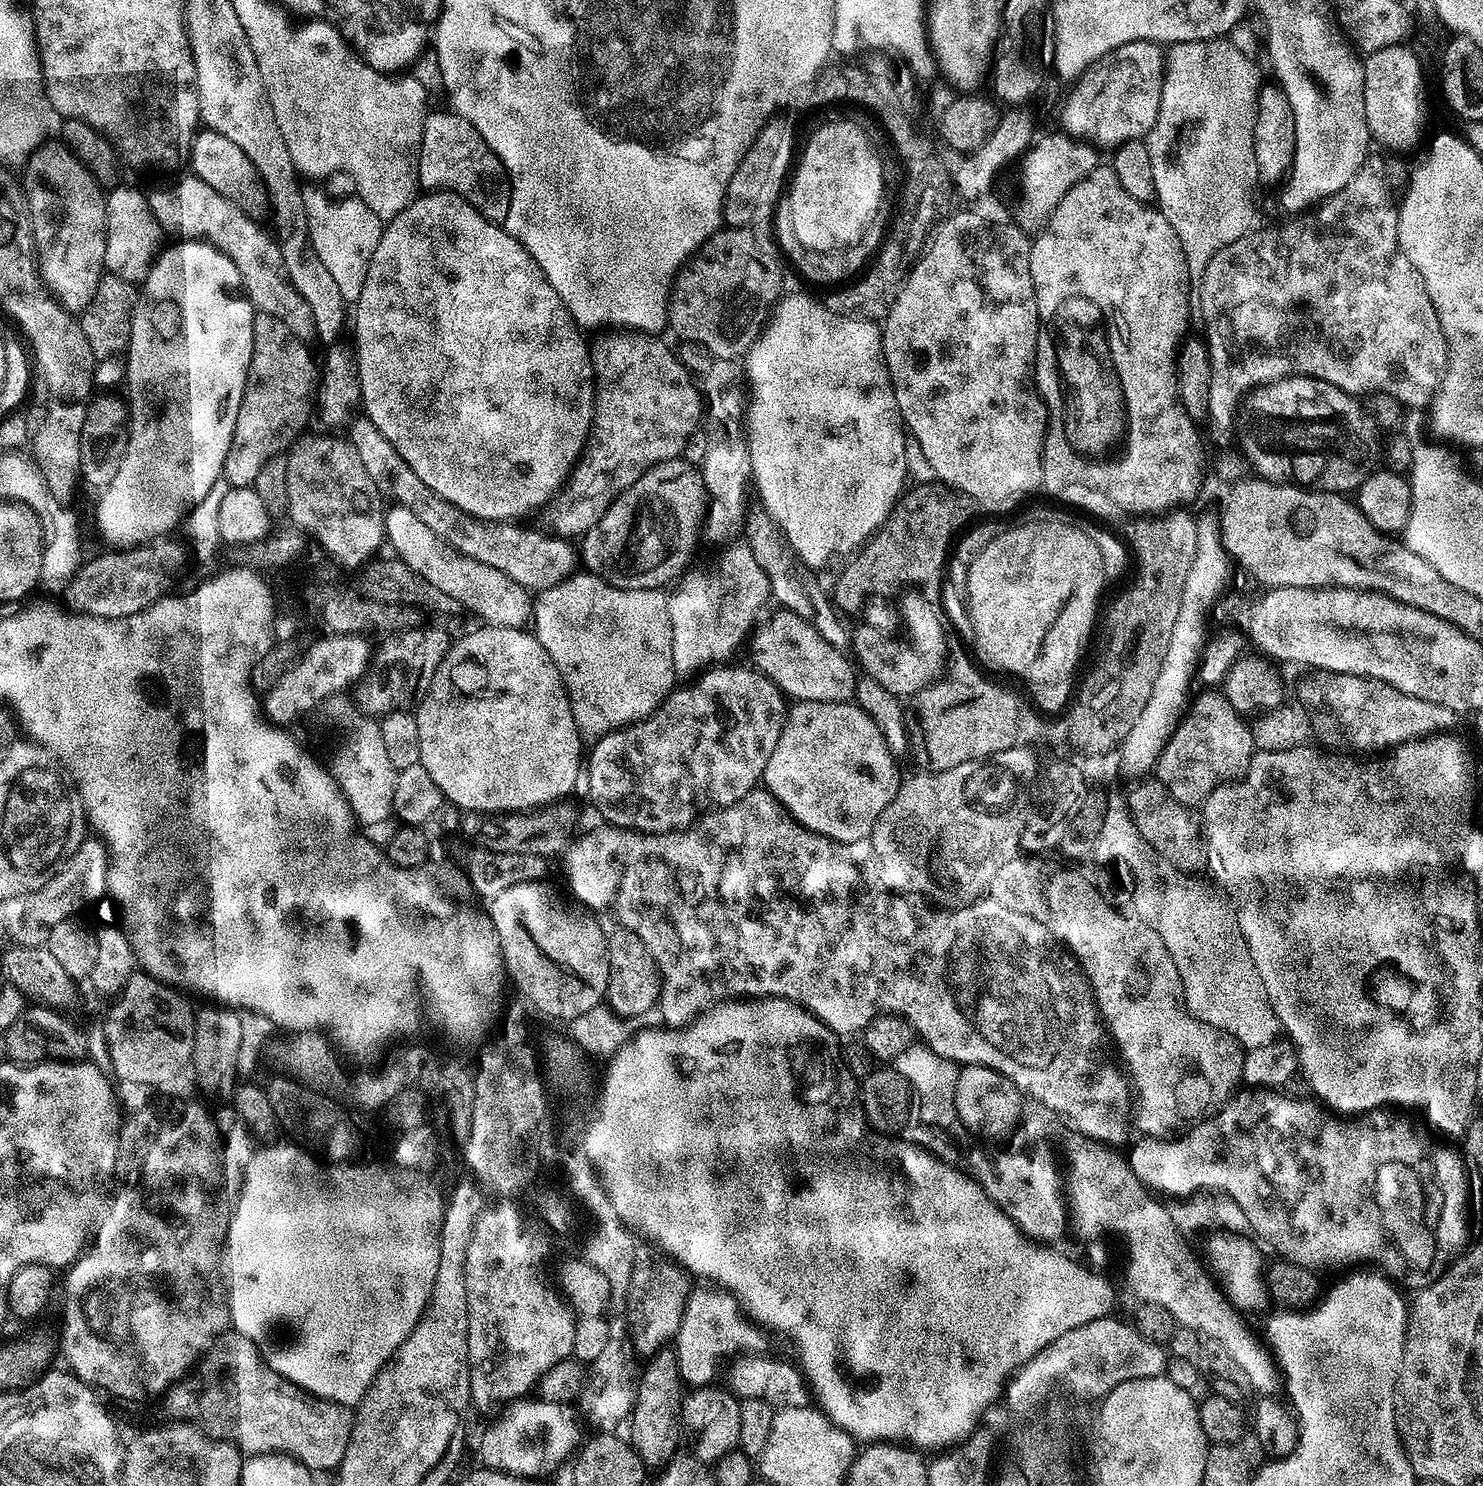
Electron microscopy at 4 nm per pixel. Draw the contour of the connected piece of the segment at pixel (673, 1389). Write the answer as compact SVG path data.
M665 1346L660 1348L647 1357L648 1365L643 1365L642 1371L639 1373L636 1382L636 1398L630 1409L632 1415L632 1436L630 1435L630 1443L636 1449L641 1460L645 1465L662 1466L672 1458L673 1454L677 1451L676 1448L676 1424L678 1428L678 1409L682 1404L682 1389L680 1379L680 1367L676 1361L676 1349L672 1346Z

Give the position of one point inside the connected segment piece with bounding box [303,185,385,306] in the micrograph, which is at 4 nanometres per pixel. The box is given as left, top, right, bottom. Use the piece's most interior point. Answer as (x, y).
(344, 231)

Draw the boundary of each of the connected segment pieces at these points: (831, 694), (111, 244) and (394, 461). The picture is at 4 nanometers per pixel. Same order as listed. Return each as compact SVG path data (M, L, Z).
M776 610L769 620L761 619L750 636L752 660L757 672L779 686L785 697L793 701L817 700L818 702L851 701L854 696L856 676L854 666L814 626L810 626L798 614Z
M113 187L107 193L104 201L104 209L106 210L104 266L111 275L140 286L150 274L152 265L155 264L157 256L162 251L162 243L160 244L162 229L158 218L154 218L154 210L150 210L147 195L143 191L140 193L136 188L124 187Z
M357 415L351 421L348 434L354 450L358 450L358 458L362 458L362 466L366 466L366 474L370 474L381 496L391 497L392 492L392 500L397 505L409 509L428 529L434 530L439 538L467 558L494 566L506 574L507 578L512 578L519 586L536 594L567 579L577 567L577 549L571 548L567 539L555 534L547 536L532 528L519 528L521 525L516 522L479 520L438 498L438 494L434 494L434 490L430 490L430 486L426 486L426 482L422 482L422 478L418 478L418 474L410 470L410 466L406 466L402 454L398 454L398 450L394 450L394 446L390 446L390 442L382 438L378 426L374 426L374 422L370 422L367 416Z

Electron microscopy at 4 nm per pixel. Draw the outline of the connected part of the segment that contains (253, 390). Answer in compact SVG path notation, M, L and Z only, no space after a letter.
M265 312L254 322L254 350L250 358L250 370L246 378L246 390L238 398L238 422L234 422L234 438L230 450L226 450L226 462L222 479L229 488L251 488L258 478L258 470L270 462L270 458L287 453L300 431L310 424L314 412L314 397L318 383L318 360L312 357L309 345L297 340L291 330L278 318Z

